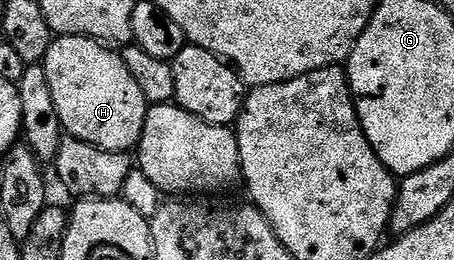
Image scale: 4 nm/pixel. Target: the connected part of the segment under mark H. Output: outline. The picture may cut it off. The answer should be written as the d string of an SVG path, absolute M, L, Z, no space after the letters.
M60 35L51 43L44 66L48 73L48 89L52 89L52 102L56 104L56 113L60 113L62 130L69 138L96 145L105 151L130 153L137 148L144 133L148 104L117 50L87 35Z

